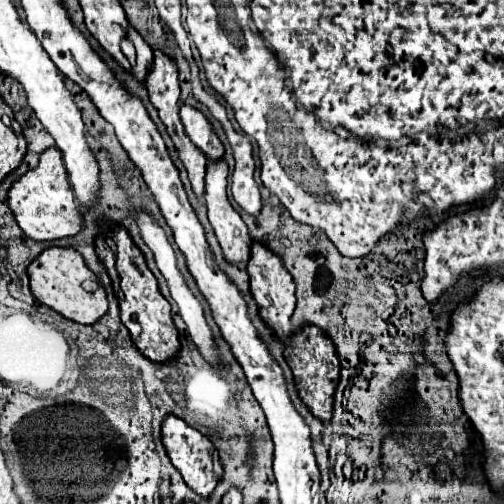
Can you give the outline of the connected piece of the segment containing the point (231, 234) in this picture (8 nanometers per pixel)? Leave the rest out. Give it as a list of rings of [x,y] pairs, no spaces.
[[[224,158],[220,160],[208,160],[208,166],[206,166],[206,186],[204,186],[204,202],[208,206],[208,218],[210,218],[210,224],[218,236],[218,242],[224,250],[224,256],[230,260],[230,262],[248,262],[250,258],[250,234],[248,234],[248,228],[242,220],[242,216],[232,208],[232,204],[228,202],[228,194],[226,194],[226,182],[228,182],[228,164]]]

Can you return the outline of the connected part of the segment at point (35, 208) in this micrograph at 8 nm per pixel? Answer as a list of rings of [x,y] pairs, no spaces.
[[[50,146],[50,150],[44,150],[40,156],[40,164],[26,172],[8,192],[8,206],[14,212],[14,218],[18,226],[24,230],[26,236],[34,240],[60,240],[60,238],[72,238],[82,232],[84,218],[80,212],[80,206],[74,198],[66,166],[62,162],[62,152],[56,146]]]

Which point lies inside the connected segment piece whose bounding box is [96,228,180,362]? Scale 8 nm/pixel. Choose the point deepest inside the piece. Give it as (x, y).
(145, 312)

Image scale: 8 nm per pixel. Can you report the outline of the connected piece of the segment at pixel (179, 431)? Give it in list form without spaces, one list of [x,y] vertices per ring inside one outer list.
[[[168,416],[164,420],[164,424],[162,424],[162,442],[164,442],[166,450],[168,450],[168,456],[170,456],[172,464],[182,474],[184,482],[196,494],[200,494],[202,498],[210,498],[216,484],[222,478],[222,462],[220,462],[220,456],[218,456],[214,444],[206,436],[202,436],[198,430],[190,428],[184,420],[180,420],[176,416]]]

